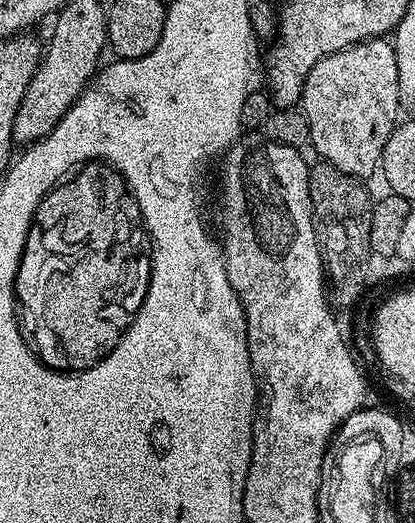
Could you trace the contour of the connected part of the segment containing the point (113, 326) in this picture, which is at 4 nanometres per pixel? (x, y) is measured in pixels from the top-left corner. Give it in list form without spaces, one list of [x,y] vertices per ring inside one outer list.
[[[88,162],[82,165],[75,175],[52,188],[46,198],[37,206],[35,218],[25,242],[23,257],[19,263],[19,279],[17,281],[17,315],[21,321],[21,331],[27,343],[30,344],[31,351],[48,368],[53,368],[56,372],[64,374],[84,372],[86,368],[92,368],[93,365],[108,356],[113,350],[113,346],[117,346],[117,342],[122,338],[123,331],[131,323],[131,317],[135,316],[139,307],[142,306],[147,287],[151,281],[151,250],[149,237],[143,227],[143,215],[139,209],[139,203],[135,201],[131,189],[123,181],[121,173],[115,171],[114,167],[106,162]]]

